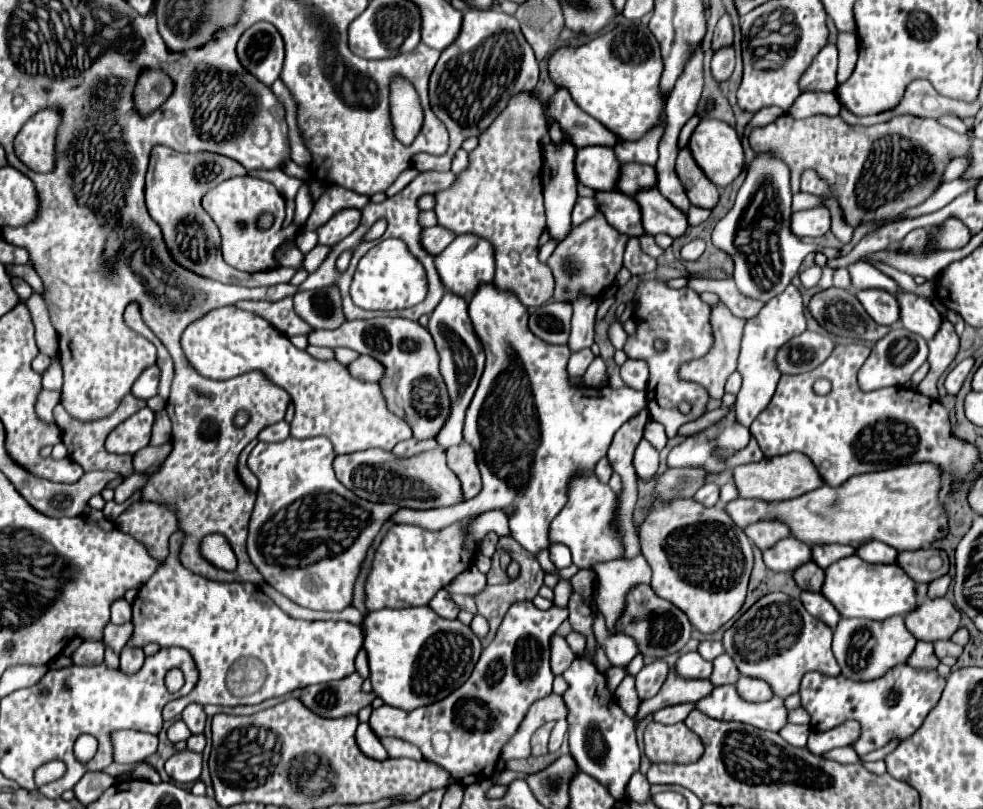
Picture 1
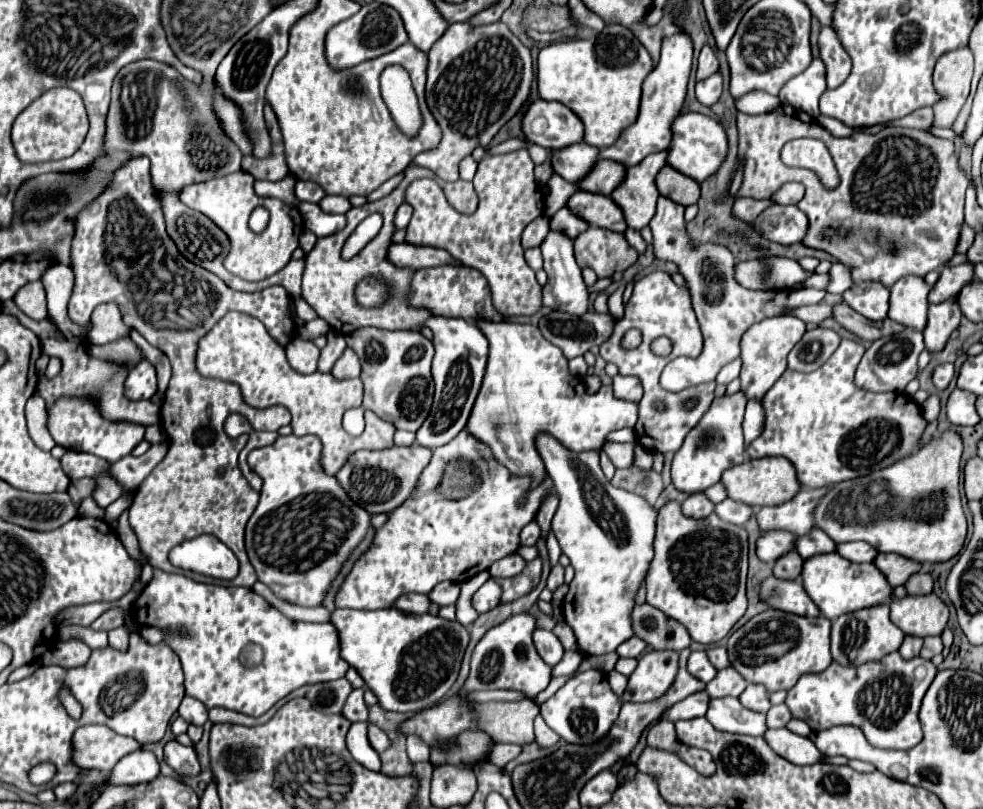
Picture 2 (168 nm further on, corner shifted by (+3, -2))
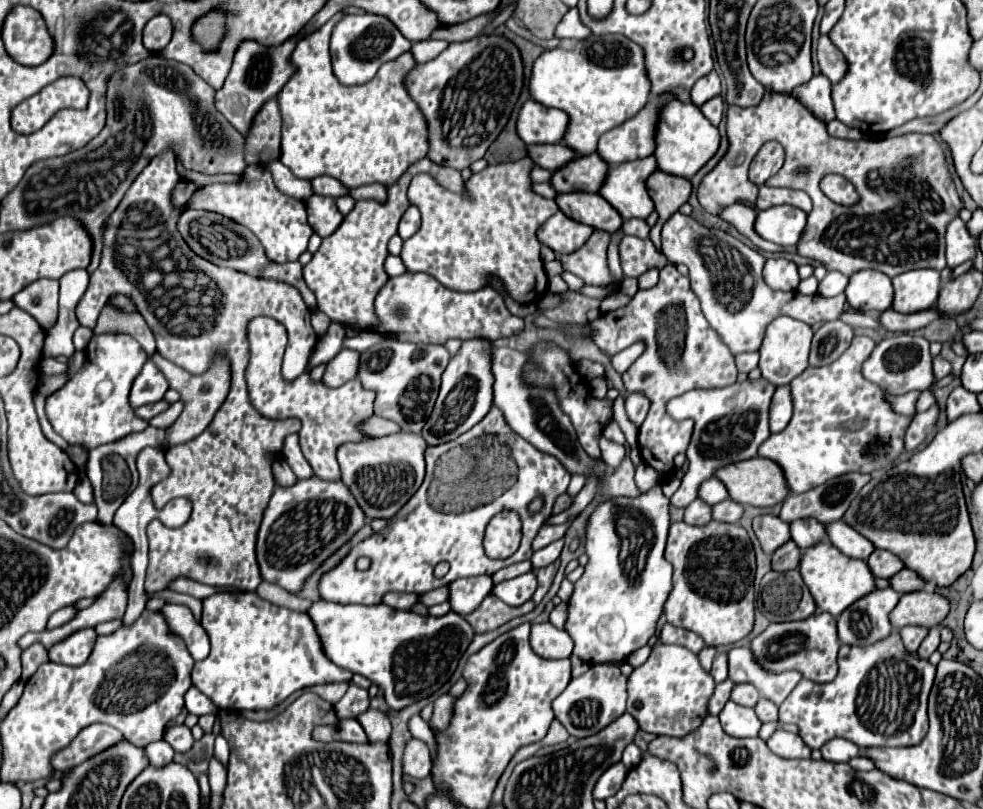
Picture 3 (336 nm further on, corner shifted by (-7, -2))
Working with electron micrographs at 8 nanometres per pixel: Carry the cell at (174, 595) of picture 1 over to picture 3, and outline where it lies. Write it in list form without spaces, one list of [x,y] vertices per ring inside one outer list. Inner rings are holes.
[[[216,592],[202,600],[202,626],[210,636],[212,650],[206,660],[196,662],[192,670],[192,684],[206,694],[216,708],[224,710],[272,710],[284,702],[292,692],[314,684],[328,682],[350,682],[352,672],[342,670],[326,658],[322,650],[322,640],[314,630],[308,614],[292,612],[288,608],[278,608],[262,600],[256,592]]]

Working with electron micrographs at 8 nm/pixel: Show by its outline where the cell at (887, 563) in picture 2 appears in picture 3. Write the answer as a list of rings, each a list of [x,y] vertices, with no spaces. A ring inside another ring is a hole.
[[[874,550],[872,556],[868,558],[870,570],[876,574],[876,578],[886,578],[890,580],[894,574],[898,574],[904,568],[904,562],[886,550]]]

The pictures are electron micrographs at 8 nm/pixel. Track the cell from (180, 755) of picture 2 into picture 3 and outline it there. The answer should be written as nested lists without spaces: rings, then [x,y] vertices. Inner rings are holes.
[[[174,726],[164,734],[164,740],[174,748],[174,752],[188,752],[194,744],[194,738],[186,726]]]

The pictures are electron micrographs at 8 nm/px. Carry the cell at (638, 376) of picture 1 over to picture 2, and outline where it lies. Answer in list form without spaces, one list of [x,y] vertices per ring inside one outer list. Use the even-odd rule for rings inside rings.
[[[614,376],[612,388],[614,388],[614,396],[620,400],[640,402],[640,398],[642,398],[642,386],[632,376]]]

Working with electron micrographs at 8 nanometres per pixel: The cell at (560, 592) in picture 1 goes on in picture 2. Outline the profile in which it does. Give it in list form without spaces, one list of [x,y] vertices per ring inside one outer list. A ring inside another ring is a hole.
[[[556,564],[556,566],[552,568],[550,576],[548,576],[548,590],[554,592],[554,590],[556,590],[558,586],[562,586],[562,584],[564,584],[564,566]]]

